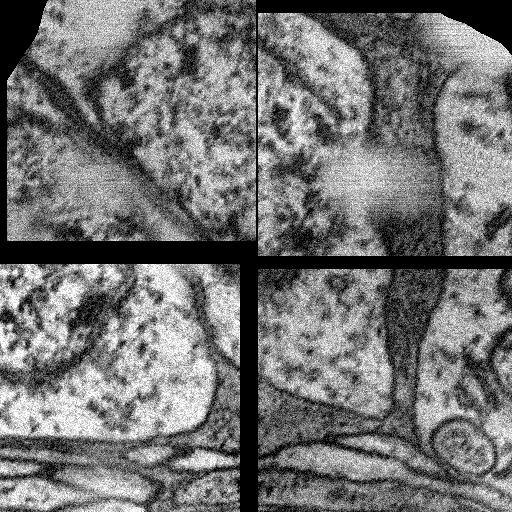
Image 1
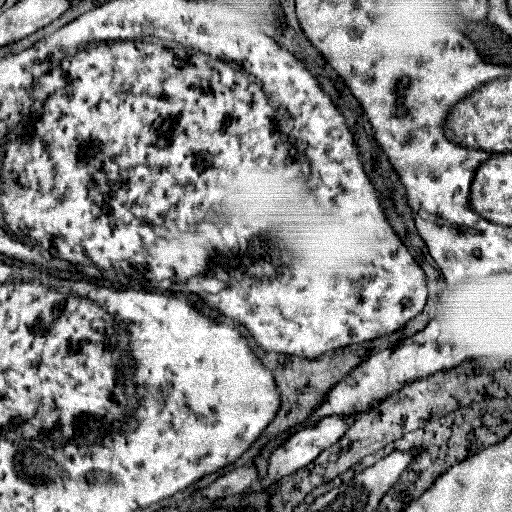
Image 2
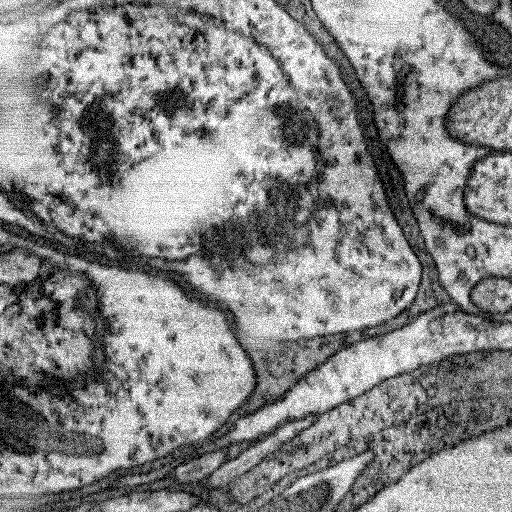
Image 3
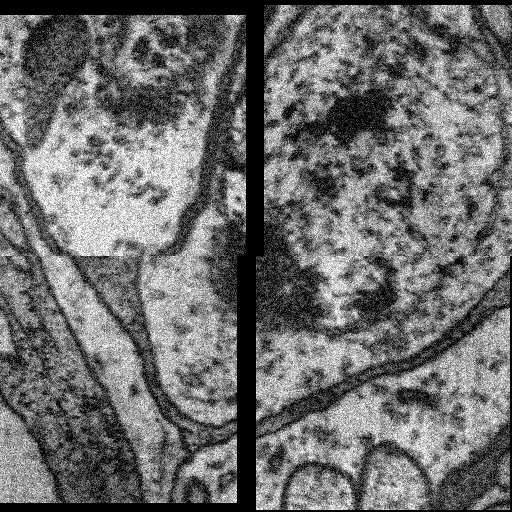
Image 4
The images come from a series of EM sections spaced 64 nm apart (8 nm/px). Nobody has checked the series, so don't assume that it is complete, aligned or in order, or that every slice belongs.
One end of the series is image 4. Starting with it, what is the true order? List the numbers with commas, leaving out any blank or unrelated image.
4, 3, 2, 1

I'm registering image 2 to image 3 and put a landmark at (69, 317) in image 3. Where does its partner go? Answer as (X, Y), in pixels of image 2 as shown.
(81, 353)

